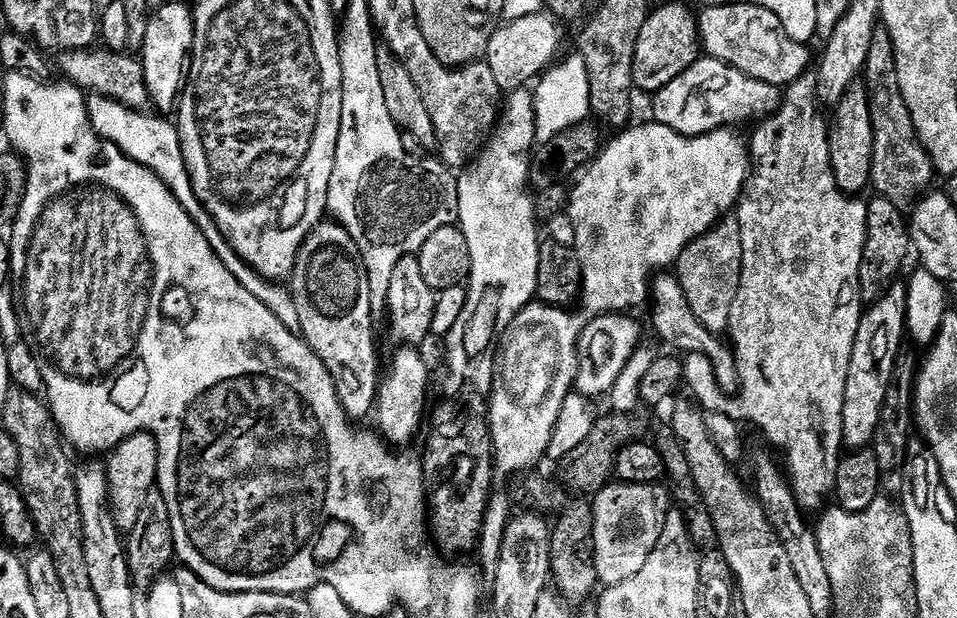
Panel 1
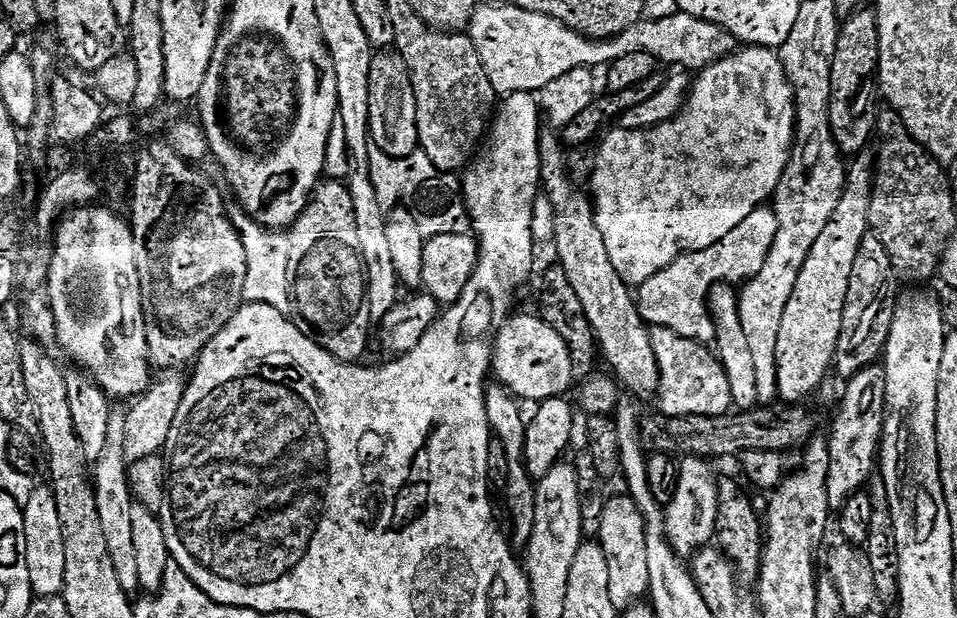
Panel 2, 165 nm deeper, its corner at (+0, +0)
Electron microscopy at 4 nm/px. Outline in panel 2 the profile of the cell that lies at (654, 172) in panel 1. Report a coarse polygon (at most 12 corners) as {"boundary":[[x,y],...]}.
{"boundary":[[779,51],[708,65],[674,119],[599,141],[590,196],[630,286],[775,193]]}

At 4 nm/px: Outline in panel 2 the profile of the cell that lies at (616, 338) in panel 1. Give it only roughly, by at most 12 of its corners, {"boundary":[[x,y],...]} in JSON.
{"boundary":[[540,316],[497,329],[495,379],[526,402],[567,395],[564,338]]}

